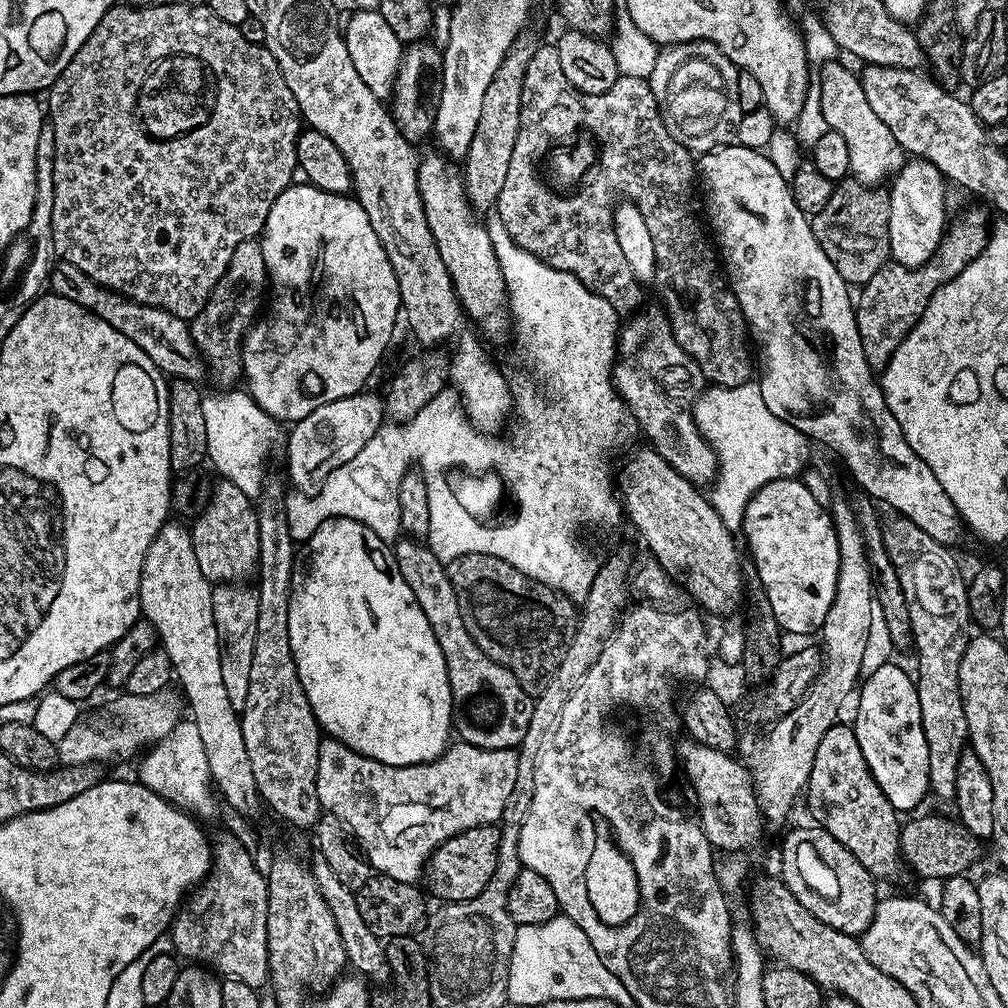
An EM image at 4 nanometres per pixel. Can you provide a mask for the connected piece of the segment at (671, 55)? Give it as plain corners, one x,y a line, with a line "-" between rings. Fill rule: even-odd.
695,40
661,47
650,83
660,102
664,125
689,152
694,154
694,146
690,145
698,140
716,140
723,146
735,137
742,115
738,104
734,104
738,102
738,71
730,69
717,44
-
676,60
688,61
676,68

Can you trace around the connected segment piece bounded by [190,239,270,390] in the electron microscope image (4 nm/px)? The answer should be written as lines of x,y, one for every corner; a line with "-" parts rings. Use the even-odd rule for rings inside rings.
255,239
242,242
238,245
238,250
234,250
234,254
230,258
230,266
226,266
226,274
222,274
218,286
214,286
206,306
190,322
192,337
198,346
200,357
204,360
210,376
213,376
220,383
217,385
221,389
228,390
233,386
239,385
236,383
241,383
244,375
244,350
242,345
248,329
252,327
258,313
261,311
260,299
263,296
265,299
266,289
269,287
269,284
268,267
266,266
266,258
264,257
260,240

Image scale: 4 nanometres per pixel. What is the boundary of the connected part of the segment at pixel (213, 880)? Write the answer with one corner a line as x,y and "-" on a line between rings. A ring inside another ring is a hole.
224,834
220,841
212,844
212,869
200,881
195,891
187,897
182,910
175,913
170,925
170,939
173,949
185,961
195,962
221,977
241,980
246,982
246,986
260,990
270,980
266,934
268,882
265,873
261,869
260,872
256,869
256,864
248,851
246,845
231,834

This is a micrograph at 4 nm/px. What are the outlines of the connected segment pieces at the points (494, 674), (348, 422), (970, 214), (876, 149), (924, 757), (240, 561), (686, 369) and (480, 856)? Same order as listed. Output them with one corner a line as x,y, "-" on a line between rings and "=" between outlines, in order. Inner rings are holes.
400,538
394,544
394,551
398,570
402,578
406,578
410,590
414,590
414,598
418,598
422,614
426,614
426,622
430,622
434,638
438,638
442,658
446,658
455,735
463,743
479,748
519,749
526,738
526,726
530,726
533,697
528,696
529,689
509,668
491,660
474,642
474,638
470,638
446,564
433,554
427,543
=
361,390
355,392
353,396
347,396
346,398
338,398
334,402
330,402
326,406
318,406
318,410
310,410
310,414
306,414
306,418
295,421
291,425
292,433
287,433
286,444
288,440
288,476
287,479
292,479
291,487
295,491
301,492
304,495
314,496
318,494
319,488
328,475
333,474
334,470
338,469
338,466
343,466
346,462
350,461
350,458
354,458
356,454
376,434
378,434
380,428
383,428
386,424
386,413
384,411
384,398
378,391
368,392
369,390
=
968,208
953,224
951,221
944,237
940,239
938,250
924,263
923,268
907,268
889,262
859,289
860,296
858,292
858,299
854,304
858,334
862,338
862,350
872,365
873,372
883,373
884,365
892,357
894,350
898,350
900,343
907,338
908,331
922,318
932,295
946,282
962,274
962,270
966,270
966,266
970,266
970,262
974,262
974,258
982,254
990,235
989,209
984,208
=
829,63
820,71
823,117
826,118
829,129
842,134
846,141
850,153
851,179
875,188
891,181
899,172
906,163
906,153
904,147
896,143
894,134
890,134
890,126
886,126
886,122
882,122
878,114
874,114
866,99
866,90
860,84
860,76
840,63
=
880,664
872,673
863,677
858,688
860,701
856,704
856,737
858,746
862,746
862,758
866,758
866,766
874,774
878,786
882,786
882,794
894,806
897,813
911,813
929,795
928,787
928,755
926,754
926,738
922,734
922,714
918,710
918,694
916,681
908,676
896,664
=
221,479
215,485
212,500
191,521
190,531
194,542
194,554
202,574
213,585
225,582
244,582
257,571
260,562
258,550
258,518
253,497
242,494
234,482
=
655,307
637,311
637,316
619,329
611,381
651,448
682,478
697,486
708,486
717,476
716,451
704,440
693,416
693,404
705,391
706,381
698,362
678,346
667,312
=
496,824
474,826
470,830
462,830
462,834
454,834
454,838
442,842
432,851
422,869
423,883
428,883
427,891
432,891
440,902
478,898
478,894
490,886
490,878
494,878
499,845
500,830

